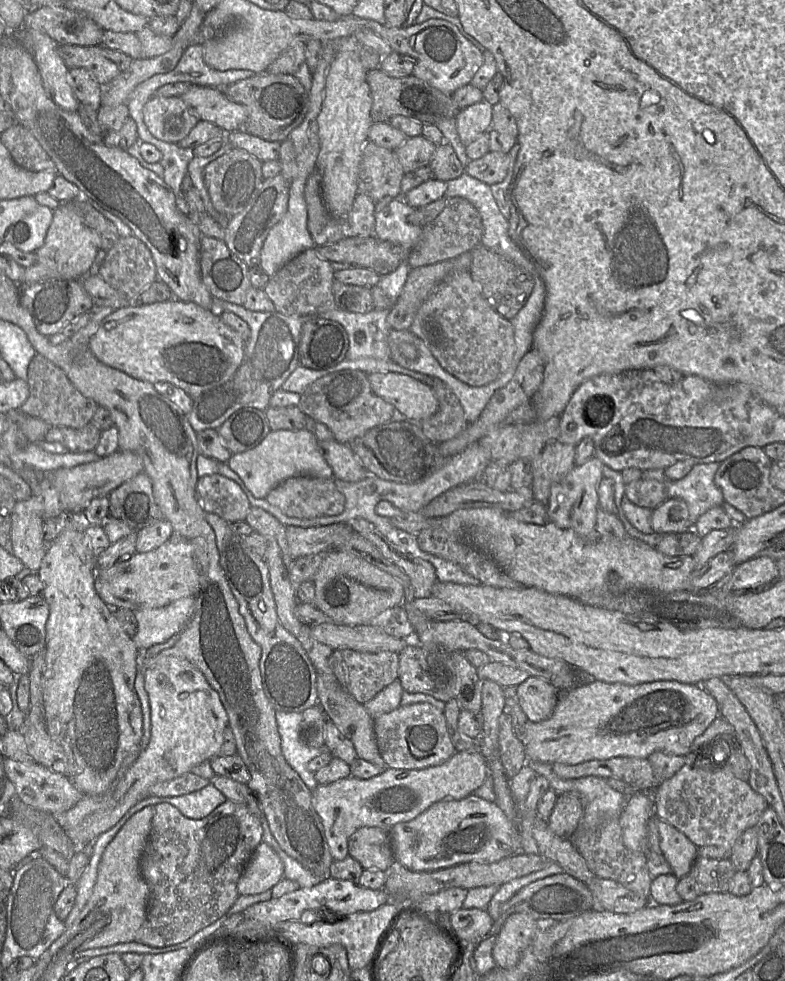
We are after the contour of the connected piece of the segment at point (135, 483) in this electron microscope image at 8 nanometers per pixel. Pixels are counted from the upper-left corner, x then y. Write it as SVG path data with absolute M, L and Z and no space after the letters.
M145 472L114 489L108 500L109 518L124 522L133 531L151 526L163 518L154 499L151 479Z

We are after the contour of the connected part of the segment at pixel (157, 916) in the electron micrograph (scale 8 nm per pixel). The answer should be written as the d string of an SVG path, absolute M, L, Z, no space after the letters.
M226 800L202 819L190 819L175 806L154 806L140 872L149 887L145 920L135 940L151 947L184 942L224 916L239 897L237 883L263 840L261 818L239 803Z

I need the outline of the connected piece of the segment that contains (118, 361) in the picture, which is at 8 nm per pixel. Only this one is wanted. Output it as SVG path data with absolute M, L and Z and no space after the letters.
M175 298L148 305L128 305L116 309L103 319L90 338L89 349L98 361L132 378L152 384L169 382L194 399L230 380L243 361L246 341L227 326L220 315L193 302Z

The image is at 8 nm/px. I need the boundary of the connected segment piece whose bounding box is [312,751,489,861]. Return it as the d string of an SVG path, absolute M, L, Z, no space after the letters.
M456 751L446 762L438 766L424 769L387 767L381 774L370 779L358 779L350 775L333 783L318 785L312 791L312 804L321 819L333 860L343 860L349 855L348 839L357 829L361 827L392 828L395 824L408 822L436 802L459 800L472 794L483 784L488 774L488 764L479 751Z

